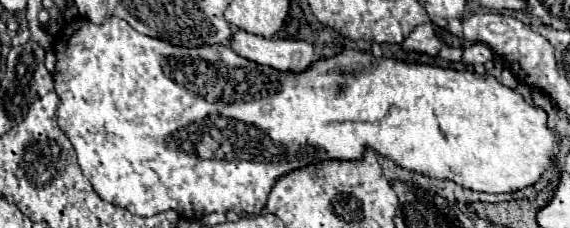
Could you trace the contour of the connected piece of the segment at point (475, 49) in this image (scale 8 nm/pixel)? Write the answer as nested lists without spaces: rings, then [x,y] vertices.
[[[471,44],[469,48],[463,50],[463,64],[475,66],[475,64],[485,64],[489,60],[493,60],[493,52],[485,44]]]

